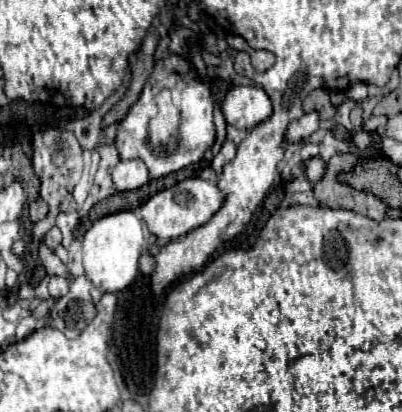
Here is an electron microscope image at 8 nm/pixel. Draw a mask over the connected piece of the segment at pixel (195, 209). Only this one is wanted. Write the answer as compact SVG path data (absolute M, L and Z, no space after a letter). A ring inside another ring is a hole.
M184 179L184 181L176 183L174 187L152 195L140 207L140 215L150 233L154 233L160 241L170 241L170 239L176 239L176 237L204 225L220 209L222 201L224 201L224 197L214 183L204 181L204 179Z

